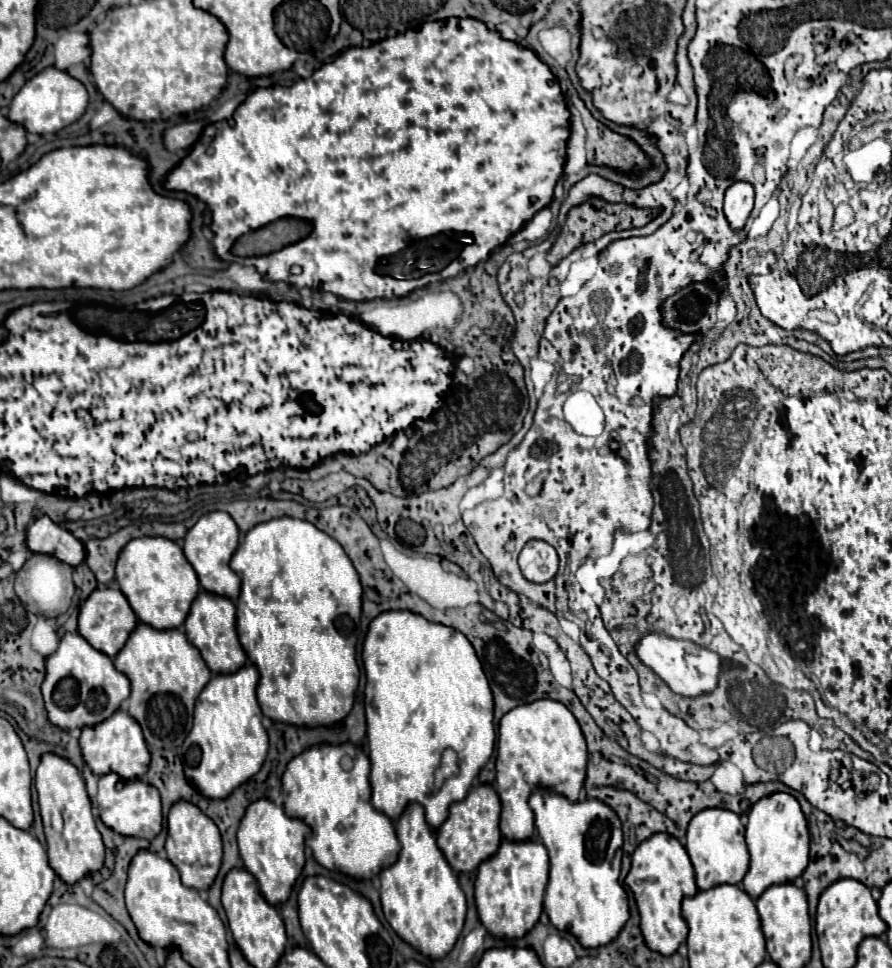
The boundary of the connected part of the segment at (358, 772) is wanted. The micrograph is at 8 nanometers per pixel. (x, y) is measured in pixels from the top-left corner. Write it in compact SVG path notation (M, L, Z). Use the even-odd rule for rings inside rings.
M346 742L306 748L306 752L290 760L282 776L284 810L310 826L312 832L306 844L312 848L316 862L356 878L370 878L398 858L398 838L392 820L370 804L368 774L370 760L364 750ZM344 756L352 758L352 770L342 768Z

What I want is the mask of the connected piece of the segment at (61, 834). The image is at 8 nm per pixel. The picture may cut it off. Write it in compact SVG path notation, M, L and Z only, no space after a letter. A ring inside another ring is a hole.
M46 752L42 754L40 766L36 770L34 786L38 790L40 816L44 822L44 834L48 842L48 860L52 870L66 884L74 884L82 876L100 870L104 860L104 844L96 828L92 802L78 768L68 758Z

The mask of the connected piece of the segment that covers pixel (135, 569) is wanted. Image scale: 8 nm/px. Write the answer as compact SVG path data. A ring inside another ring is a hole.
M140 536L130 540L118 556L116 580L140 622L154 628L178 628L188 616L194 596L200 592L198 576L182 548L164 536Z

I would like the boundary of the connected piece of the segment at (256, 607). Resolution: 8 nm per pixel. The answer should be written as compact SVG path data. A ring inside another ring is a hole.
M282 516L250 528L234 552L230 568L242 578L236 630L248 660L260 670L258 702L264 716L298 726L328 726L342 720L352 710L360 670L352 636L346 636L338 624L358 624L362 612L358 572L342 546L314 524Z

